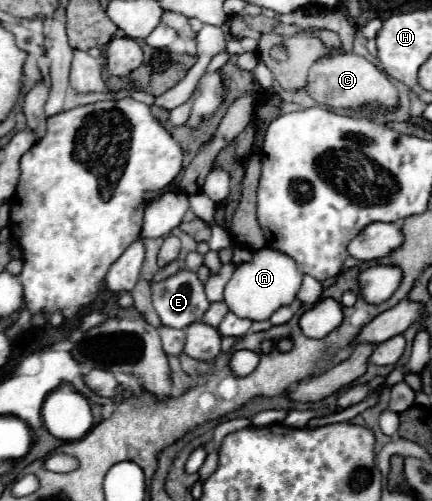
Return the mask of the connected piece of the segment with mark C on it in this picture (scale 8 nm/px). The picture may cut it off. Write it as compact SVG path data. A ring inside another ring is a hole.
M353 52L349 54L329 54L323 60L319 60L311 72L309 72L309 84L307 92L311 98L315 98L319 104L327 104L329 108L351 108L359 110L363 106L377 106L383 112L391 112L399 106L399 92L393 86L393 82L369 60L363 56L357 56Z

